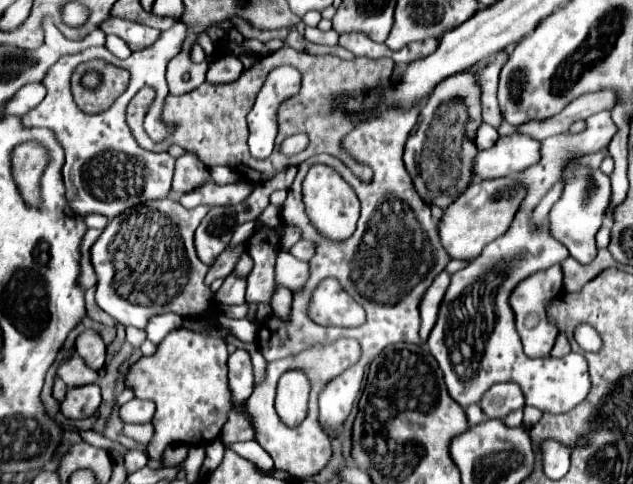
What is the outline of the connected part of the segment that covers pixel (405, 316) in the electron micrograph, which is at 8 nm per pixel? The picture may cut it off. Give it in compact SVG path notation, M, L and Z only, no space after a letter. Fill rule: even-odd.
M419 105L411 109L389 107L383 111L379 119L361 123L355 131L351 131L343 139L343 147L349 153L353 153L359 163L365 163L373 169L373 179L369 183L357 179L349 171L349 167L345 167L337 157L327 153L313 155L299 165L297 177L289 189L289 197L281 207L283 221L287 225L301 227L303 239L317 243L317 255L309 261L311 275L305 285L305 291L301 291L301 295L293 295L291 319L281 321L277 315L273 315L259 325L261 329L257 341L265 361L273 361L275 357L291 357L315 345L317 341L335 341L339 337L357 339L361 345L361 359L353 367L345 369L341 375L331 379L325 385L325 389L319 393L319 423L323 427L337 427L349 417L361 389L365 365L369 365L387 345L399 341L421 345L417 331L419 303L427 287L433 283L433 279L451 261L449 253L441 247L437 223L431 217L431 209L421 201L421 197L413 189L413 181L409 179L401 159L405 139L409 137L411 129L417 123L419 109L421 109ZM315 163L325 163L337 169L345 177L345 181L353 185L361 201L361 219L357 223L357 231L345 241L331 241L321 233L317 233L317 229L311 225L305 213L305 205L301 199L301 183L307 169ZM327 277L339 279L341 287L347 287L347 293L355 295L355 301L363 305L367 313L367 321L361 327L351 327L351 329L321 327L309 317L307 309L311 303L311 295L317 289L317 285Z

